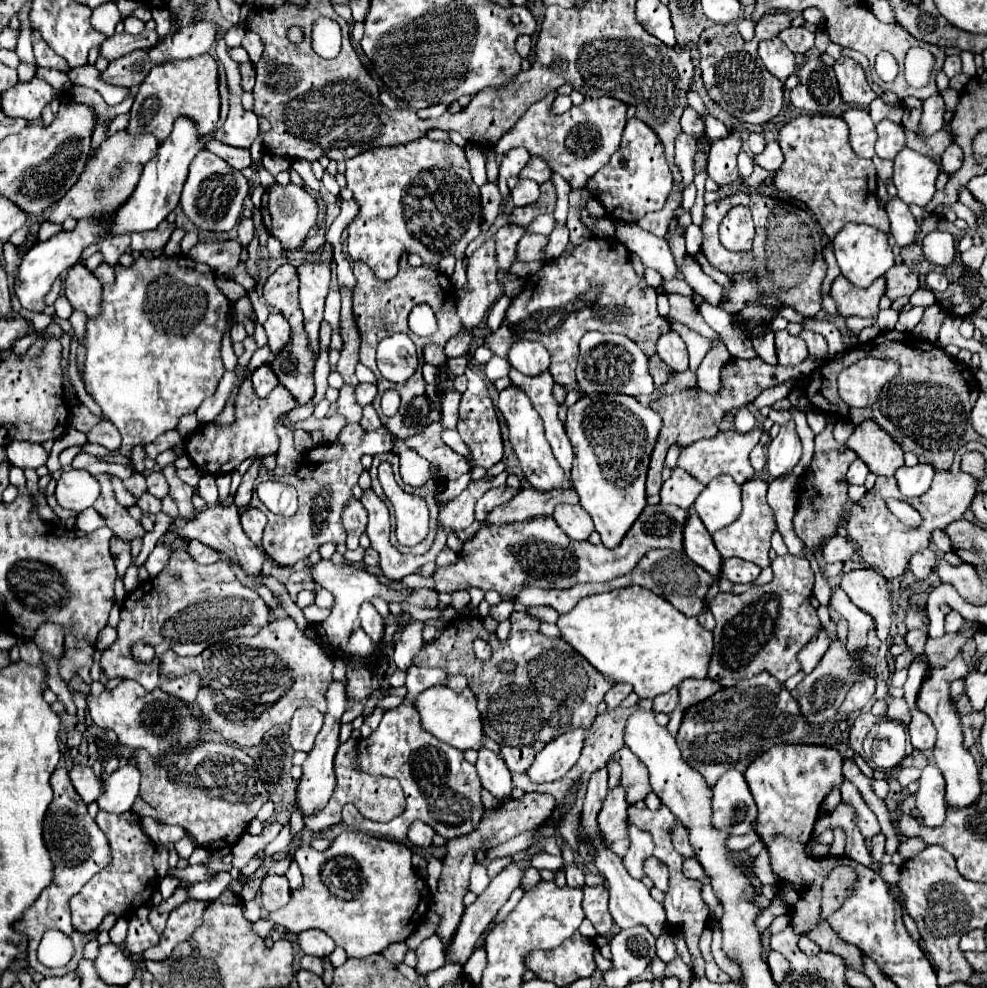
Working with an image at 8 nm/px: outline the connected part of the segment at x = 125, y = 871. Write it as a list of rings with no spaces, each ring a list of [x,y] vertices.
[[[100,810],[96,816],[96,824],[106,834],[112,848],[112,862],[106,870],[100,870],[82,890],[70,900],[72,908],[72,926],[78,932],[92,932],[102,922],[106,914],[114,914],[118,918],[130,916],[136,908],[144,906],[158,888],[158,876],[152,866],[152,856],[156,852],[156,844],[140,830],[140,818],[134,812],[110,814]]]

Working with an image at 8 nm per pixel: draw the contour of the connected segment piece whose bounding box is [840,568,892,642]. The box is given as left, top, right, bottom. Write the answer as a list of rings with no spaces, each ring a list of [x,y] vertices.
[[[860,568],[846,572],[840,580],[840,588],[848,594],[852,604],[874,618],[878,640],[886,642],[890,632],[890,586],[882,574],[872,568]]]

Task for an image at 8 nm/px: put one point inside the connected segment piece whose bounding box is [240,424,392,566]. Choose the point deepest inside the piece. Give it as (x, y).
(328, 472)

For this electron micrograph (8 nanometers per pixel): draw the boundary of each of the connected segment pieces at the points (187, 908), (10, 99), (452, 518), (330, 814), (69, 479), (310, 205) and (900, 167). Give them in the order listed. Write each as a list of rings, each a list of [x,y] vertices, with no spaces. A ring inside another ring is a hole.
[[[188,900],[188,902],[180,904],[178,908],[174,908],[170,912],[166,930],[160,934],[158,946],[144,950],[142,958],[144,960],[166,960],[172,954],[172,950],[180,942],[184,942],[194,932],[194,928],[198,928],[202,924],[202,910],[206,908],[206,904],[208,902]]]
[[[34,78],[28,84],[18,82],[2,94],[2,110],[10,118],[26,118],[30,122],[40,118],[42,108],[50,104],[54,96],[56,92],[50,88],[50,84],[40,78]]]
[[[498,474],[494,480],[486,482],[486,480],[476,480],[476,482],[470,482],[470,486],[460,494],[456,496],[438,516],[438,520],[446,526],[446,528],[452,528],[452,530],[464,530],[468,528],[472,522],[474,522],[474,502],[478,502],[478,498],[494,488],[494,486],[502,486],[506,484],[506,480],[502,480],[502,474]]]
[[[348,740],[344,744],[340,744],[338,754],[336,754],[336,790],[330,798],[330,802],[326,804],[324,810],[320,810],[318,814],[310,814],[304,818],[304,824],[310,832],[318,834],[324,832],[336,824],[340,824],[340,810],[346,802],[356,804],[356,808],[360,810],[362,816],[376,820],[376,822],[388,822],[392,818],[396,818],[398,814],[402,814],[406,802],[404,802],[404,792],[398,784],[398,780],[394,778],[386,778],[386,776],[372,776],[372,774],[362,774],[362,770],[356,768],[356,758],[358,758],[358,748],[356,748],[356,740]]]
[[[66,470],[56,484],[56,500],[62,508],[82,512],[92,506],[100,494],[100,484],[86,470]]]
[[[274,184],[262,196],[262,220],[264,220],[264,226],[270,232],[270,236],[280,240],[280,244],[282,244],[282,248],[286,252],[294,252],[294,250],[302,248],[310,228],[316,224],[316,214],[318,214],[318,206],[316,206],[314,196],[302,186]]]
[[[904,148],[894,158],[894,186],[898,188],[898,198],[906,204],[926,206],[936,188],[936,176],[940,172],[938,162]]]

